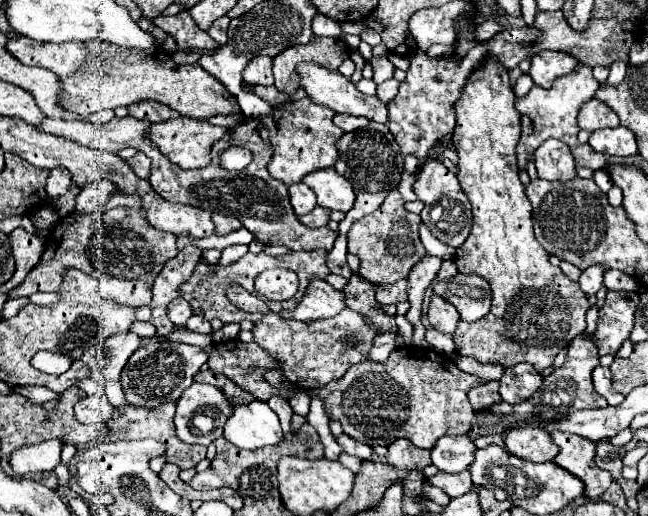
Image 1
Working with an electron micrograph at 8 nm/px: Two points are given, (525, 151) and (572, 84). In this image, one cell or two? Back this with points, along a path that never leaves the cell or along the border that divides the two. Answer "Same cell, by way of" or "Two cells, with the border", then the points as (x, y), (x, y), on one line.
Same cell, by way of (548, 118)

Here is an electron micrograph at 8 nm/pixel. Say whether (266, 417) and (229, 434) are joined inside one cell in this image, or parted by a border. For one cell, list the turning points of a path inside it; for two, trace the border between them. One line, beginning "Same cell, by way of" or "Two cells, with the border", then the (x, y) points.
Same cell, by way of (247, 429)

